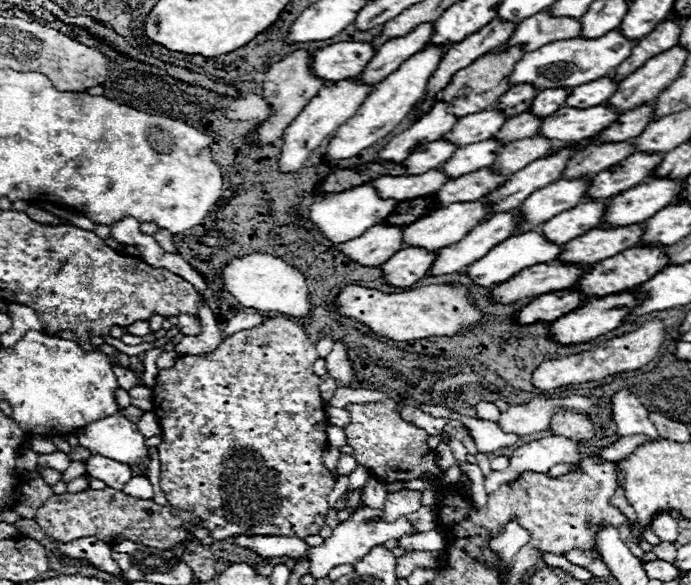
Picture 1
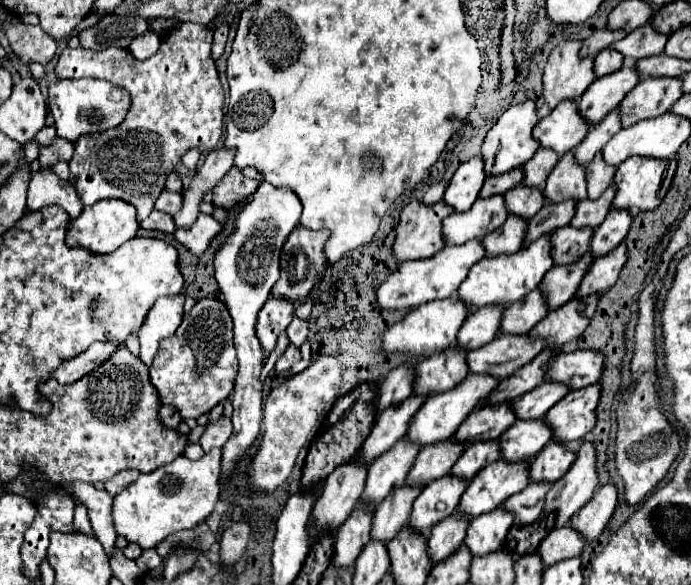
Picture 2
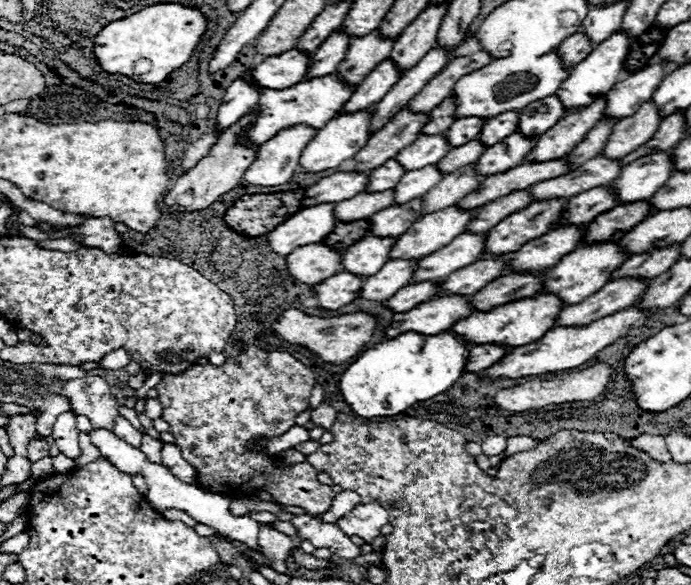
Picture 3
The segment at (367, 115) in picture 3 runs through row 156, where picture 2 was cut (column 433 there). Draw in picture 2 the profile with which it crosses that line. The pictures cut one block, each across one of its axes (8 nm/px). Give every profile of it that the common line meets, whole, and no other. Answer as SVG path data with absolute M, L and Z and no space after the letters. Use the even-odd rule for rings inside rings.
M454 298L432 300L424 306L412 310L404 320L390 326L384 334L384 350L386 352L406 352L412 360L422 360L424 352L440 352L456 344L456 334L464 324L468 310L464 310L464 302L456 302Z

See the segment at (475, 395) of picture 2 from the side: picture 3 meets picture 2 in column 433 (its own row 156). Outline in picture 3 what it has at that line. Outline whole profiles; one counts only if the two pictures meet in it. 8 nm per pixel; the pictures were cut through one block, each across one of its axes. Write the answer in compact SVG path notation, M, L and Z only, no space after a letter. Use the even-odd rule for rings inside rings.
M440 134L436 136L418 136L414 144L406 146L404 150L398 152L398 162L406 168L406 170L418 170L424 168L428 164L438 164L446 152L452 146L446 142L446 138Z

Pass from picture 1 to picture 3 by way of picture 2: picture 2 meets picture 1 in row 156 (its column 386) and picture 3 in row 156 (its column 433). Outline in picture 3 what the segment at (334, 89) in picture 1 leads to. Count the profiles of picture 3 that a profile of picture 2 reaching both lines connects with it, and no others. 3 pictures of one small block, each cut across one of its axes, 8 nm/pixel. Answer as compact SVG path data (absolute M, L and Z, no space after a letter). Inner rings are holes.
M290 126L280 130L274 138L260 146L256 160L244 174L244 180L256 186L286 184L300 164L302 150L316 132L318 130L310 126Z

